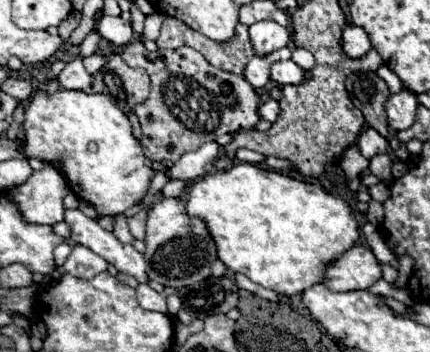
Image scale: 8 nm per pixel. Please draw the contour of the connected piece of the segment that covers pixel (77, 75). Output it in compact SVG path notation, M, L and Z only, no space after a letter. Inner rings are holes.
M76 57L74 61L70 61L58 75L60 87L64 89L78 89L78 91L88 91L90 83L92 83L92 75L86 73L82 59Z

